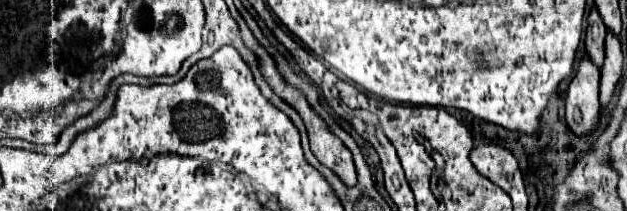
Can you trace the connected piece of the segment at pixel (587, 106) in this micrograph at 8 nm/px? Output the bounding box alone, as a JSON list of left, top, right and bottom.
[566,57,600,135]

